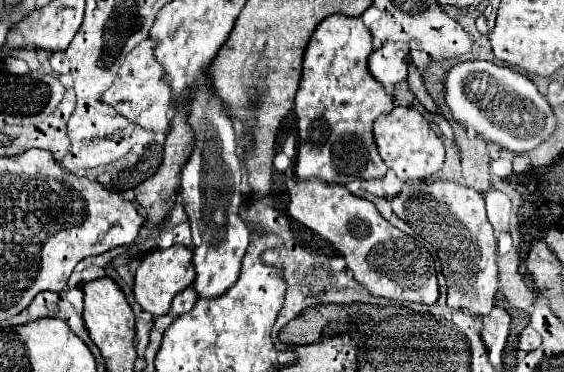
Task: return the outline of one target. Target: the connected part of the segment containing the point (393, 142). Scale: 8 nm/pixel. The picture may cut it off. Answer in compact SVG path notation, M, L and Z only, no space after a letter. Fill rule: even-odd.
M395 106L389 114L381 114L375 120L375 142L387 168L391 168L399 180L425 180L439 172L445 162L445 146L425 116L411 106Z

